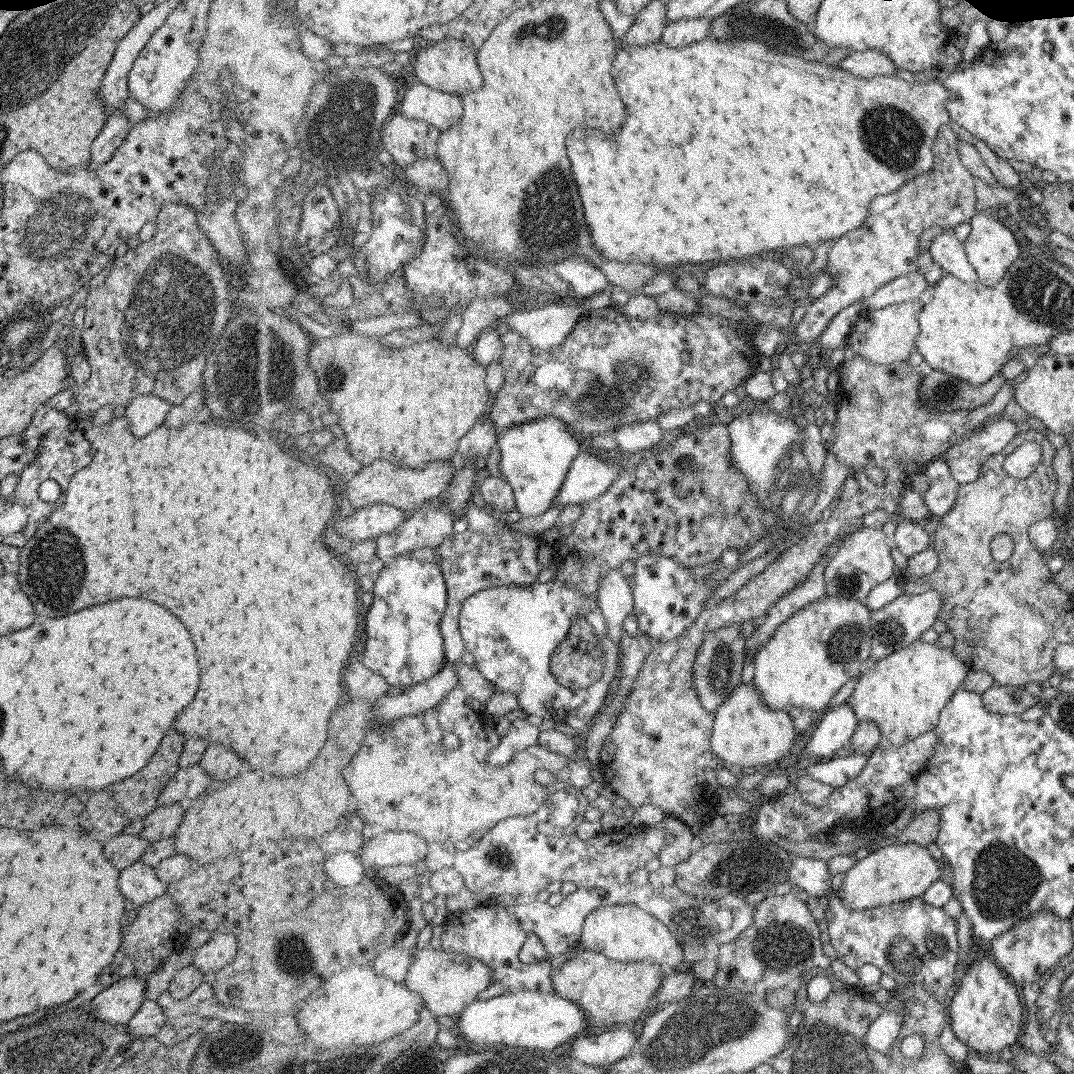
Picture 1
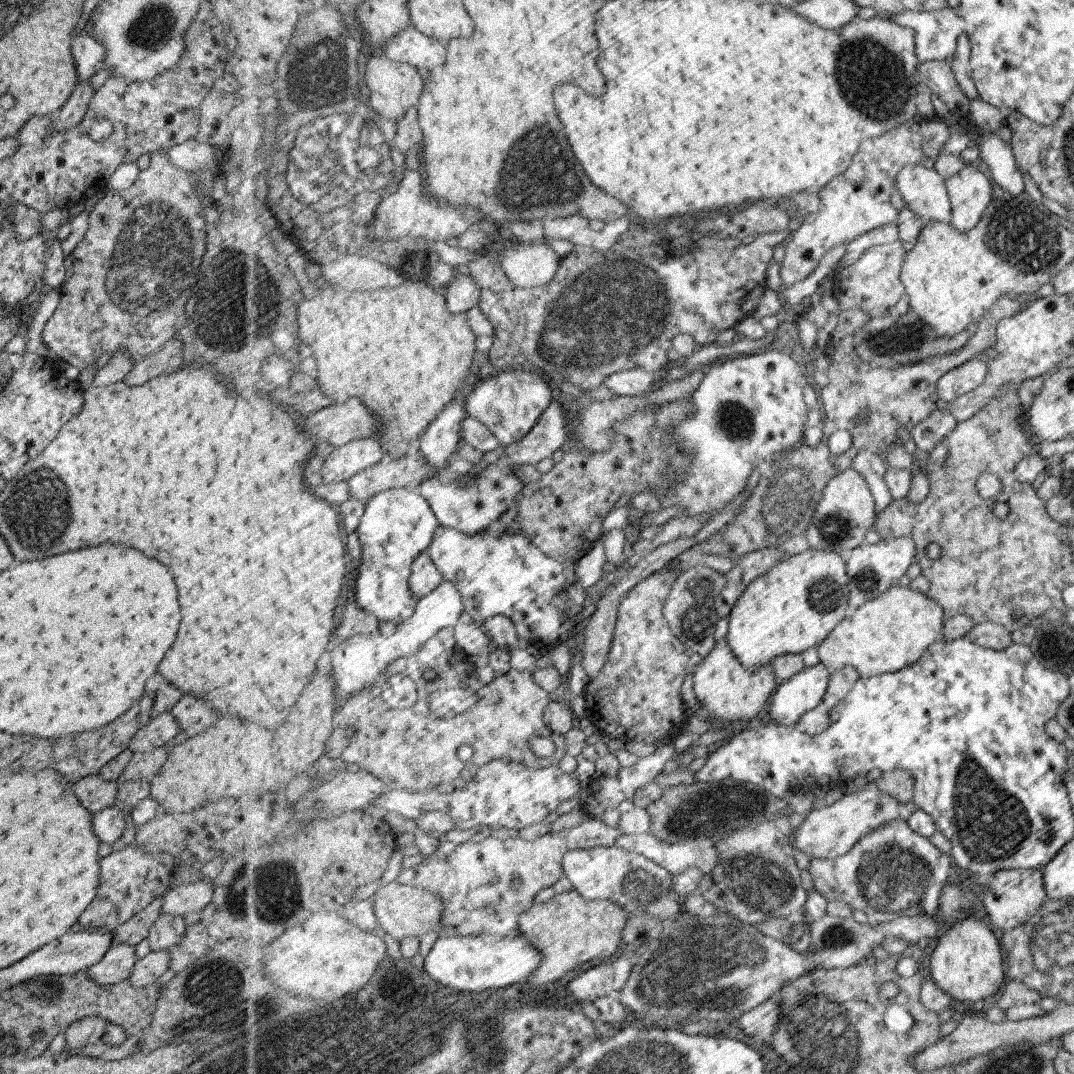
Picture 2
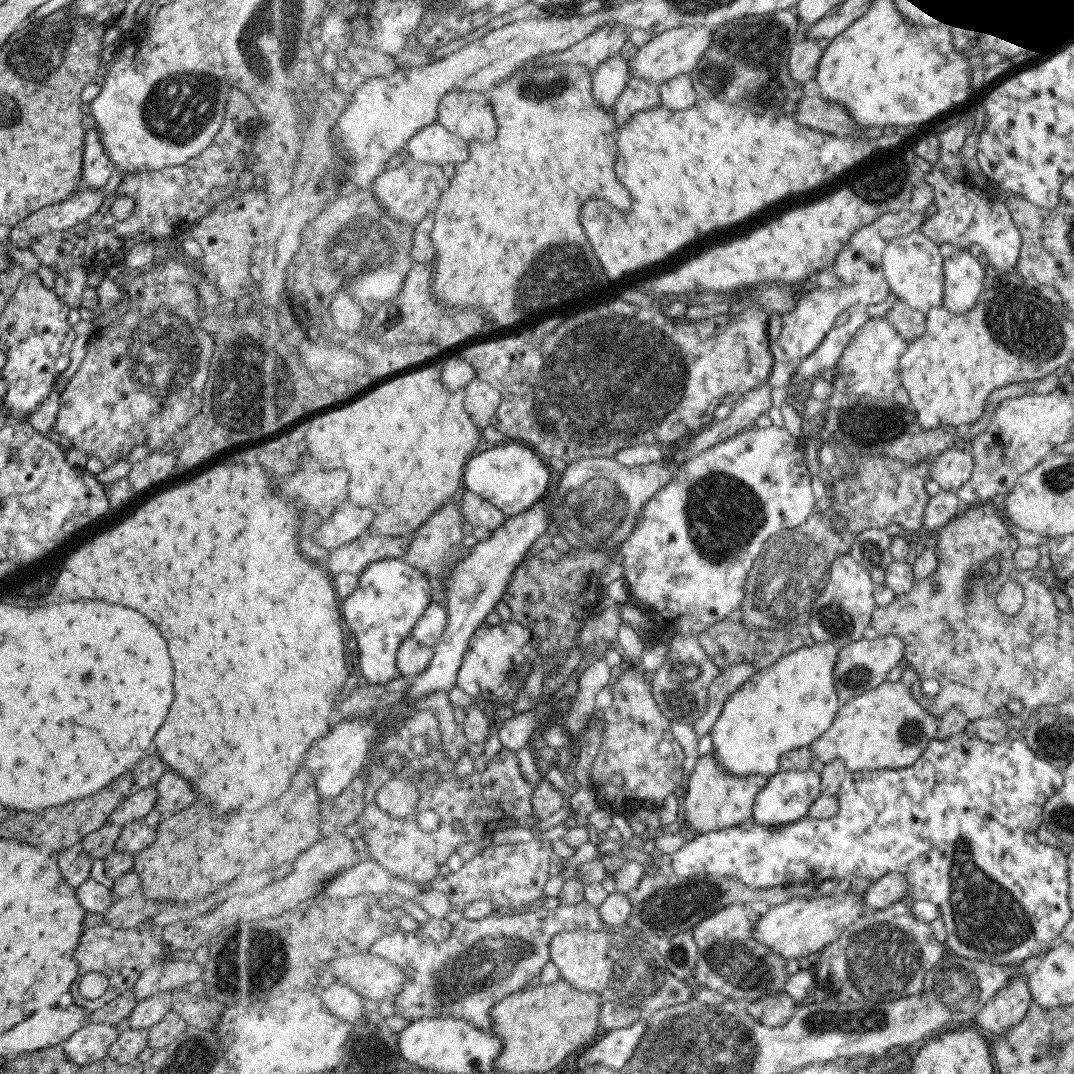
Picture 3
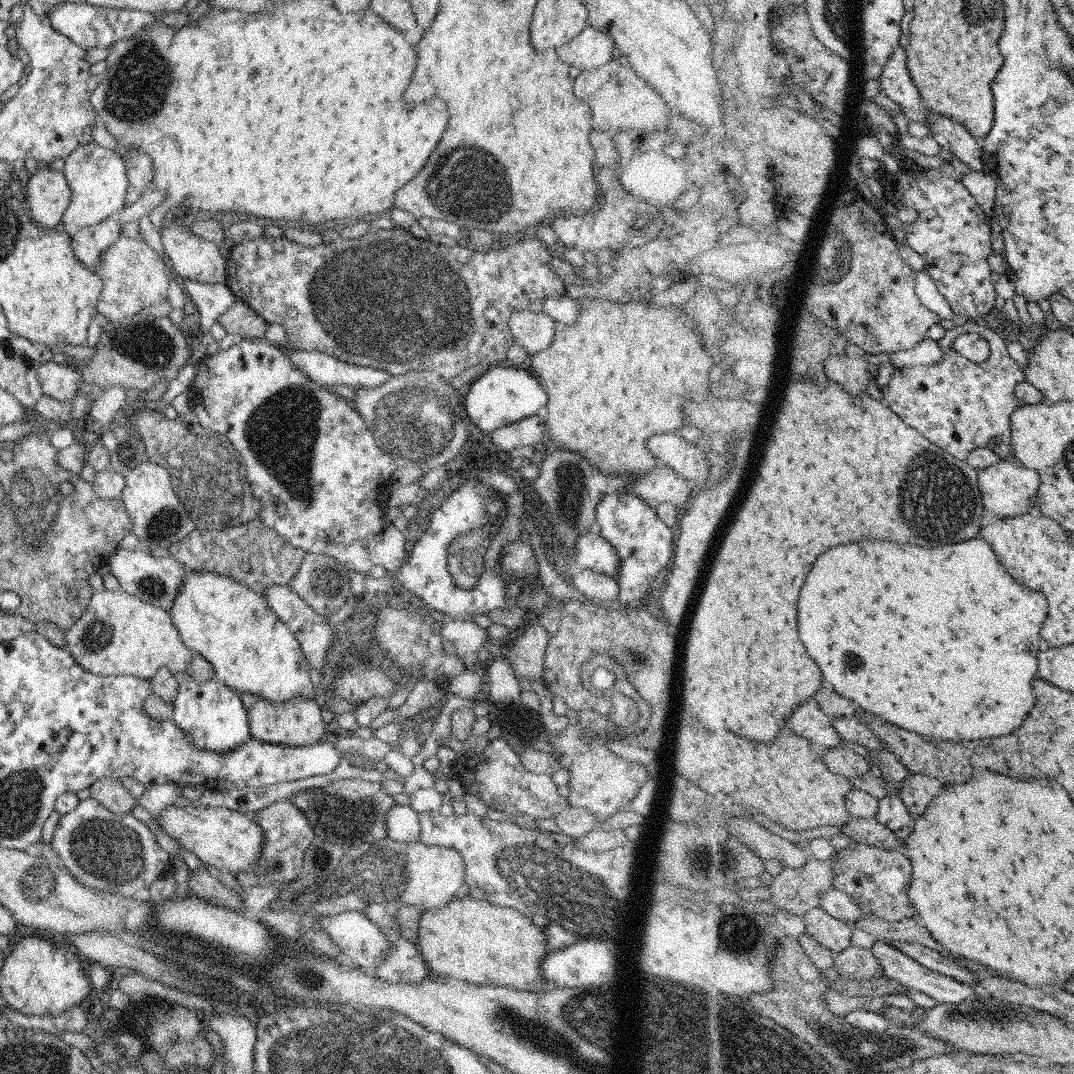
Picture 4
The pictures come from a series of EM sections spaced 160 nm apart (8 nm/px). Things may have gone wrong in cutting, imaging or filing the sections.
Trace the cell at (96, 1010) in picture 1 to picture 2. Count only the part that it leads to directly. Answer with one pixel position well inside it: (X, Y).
(76, 952)

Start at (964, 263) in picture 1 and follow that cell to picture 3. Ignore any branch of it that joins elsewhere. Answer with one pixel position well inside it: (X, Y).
(913, 265)

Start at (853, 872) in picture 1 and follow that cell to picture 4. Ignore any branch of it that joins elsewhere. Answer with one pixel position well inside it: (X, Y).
(222, 840)

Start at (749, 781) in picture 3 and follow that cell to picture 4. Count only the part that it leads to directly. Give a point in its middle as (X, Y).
(296, 723)

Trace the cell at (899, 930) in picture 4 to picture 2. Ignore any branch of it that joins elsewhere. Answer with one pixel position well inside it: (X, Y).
(134, 930)

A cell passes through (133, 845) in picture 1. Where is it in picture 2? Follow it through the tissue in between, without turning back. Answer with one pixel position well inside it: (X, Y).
(92, 792)

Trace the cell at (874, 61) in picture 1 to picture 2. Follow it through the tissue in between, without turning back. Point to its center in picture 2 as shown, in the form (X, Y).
(833, 11)

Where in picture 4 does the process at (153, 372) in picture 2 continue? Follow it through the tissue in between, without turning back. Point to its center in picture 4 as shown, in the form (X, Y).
(851, 373)

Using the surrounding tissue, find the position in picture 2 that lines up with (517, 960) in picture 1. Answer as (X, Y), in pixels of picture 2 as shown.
(501, 895)

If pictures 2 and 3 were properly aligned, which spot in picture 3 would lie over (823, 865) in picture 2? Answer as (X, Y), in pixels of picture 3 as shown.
(817, 954)

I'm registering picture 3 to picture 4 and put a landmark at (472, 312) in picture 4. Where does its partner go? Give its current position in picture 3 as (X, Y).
(533, 393)

